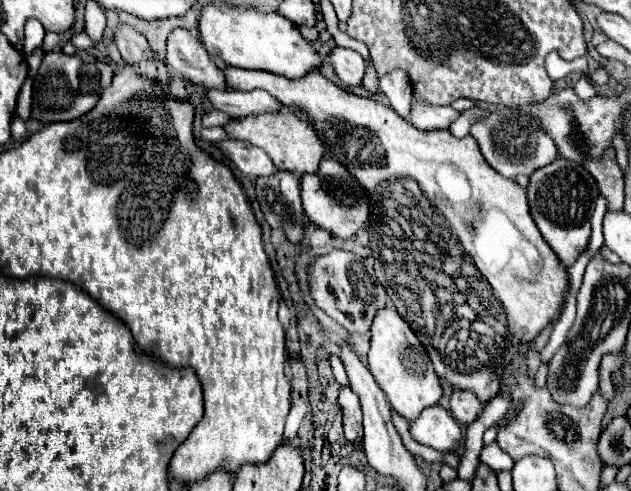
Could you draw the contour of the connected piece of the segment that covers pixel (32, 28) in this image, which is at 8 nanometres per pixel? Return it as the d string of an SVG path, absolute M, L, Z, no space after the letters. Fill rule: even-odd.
M35 18L27 20L27 24L25 24L25 42L23 42L25 44L25 54L31 48L41 46L43 44L43 38L45 38L45 28L41 26L41 22L35 20Z

